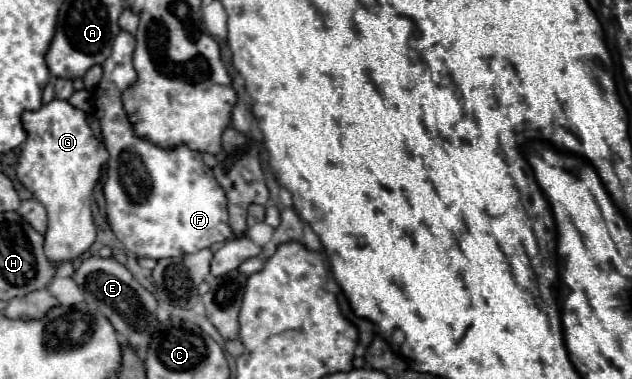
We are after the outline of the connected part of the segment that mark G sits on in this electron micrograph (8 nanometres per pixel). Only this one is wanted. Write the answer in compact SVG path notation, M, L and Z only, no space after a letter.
M53 99L37 111L21 115L27 141L17 163L19 181L45 205L49 227L45 233L45 253L55 263L75 259L95 241L95 225L91 217L91 193L101 177L109 151L93 135L87 113L75 109L65 99Z

